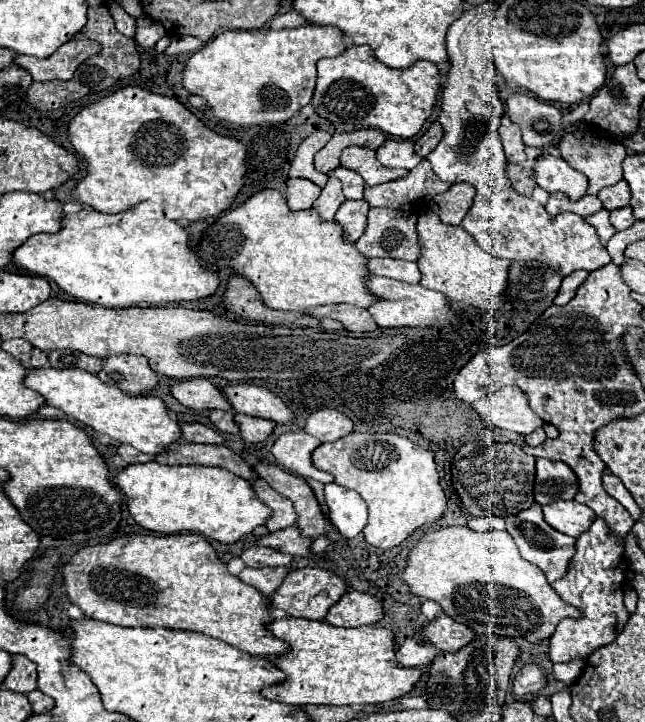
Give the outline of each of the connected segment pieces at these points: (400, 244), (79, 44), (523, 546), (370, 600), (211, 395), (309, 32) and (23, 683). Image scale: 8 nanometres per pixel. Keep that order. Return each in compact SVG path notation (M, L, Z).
M371 208L369 224L365 234L355 242L355 248L367 258L399 258L399 260L419 260L421 246L417 234L417 214L391 210L391 208Z
M77 34L77 38L63 44L59 48L59 52L55 52L49 58L15 56L15 64L25 68L33 76L33 80L37 80L37 82L71 80L77 66L83 64L83 60L87 60L99 52L101 52L99 44L85 38L83 34Z
M533 504L531 508L527 508L525 512L519 512L515 516L505 516L503 518L505 524L507 524L507 532L513 536L515 544L519 546L519 552L525 560L529 560L531 564L539 566L547 580L553 582L561 576L567 574L567 568L569 568L569 560L573 558L575 554L575 538L571 536L565 536L561 532L557 532L555 528L551 528L545 520L543 520L543 510L539 504Z
M347 592L327 614L327 622L333 626L357 628L365 624L375 624L383 618L381 600L363 594L363 592Z
M191 378L175 382L171 386L171 396L183 406L193 410L213 410L213 408L231 410L227 398L223 398L219 388L213 386L207 378Z
M301 26L293 30L227 30L207 42L199 52L195 52L183 70L183 86L201 98L213 108L213 114L219 120L227 120L239 126L253 126L265 122L283 122L289 120L297 110L311 102L317 82L317 60L327 56L339 56L347 50L345 34L335 26Z
M15 654L13 656L13 668L3 682L3 688L19 692L19 694L29 694L31 690L35 690L37 688L35 664L29 658Z

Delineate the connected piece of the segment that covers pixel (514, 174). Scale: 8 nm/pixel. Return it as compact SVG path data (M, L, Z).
M509 164L507 166L507 172L509 172L509 180L513 184L513 188L519 192L519 194L525 194L525 196L531 196L533 190L535 190L535 178L533 178L533 170L527 168L527 166L517 166L517 164Z

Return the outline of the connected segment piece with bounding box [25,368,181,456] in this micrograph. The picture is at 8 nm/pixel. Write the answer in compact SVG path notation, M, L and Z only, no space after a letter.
M39 368L29 370L25 378L25 386L39 392L47 404L63 410L69 420L77 420L89 428L93 428L99 434L105 434L113 440L119 440L123 444L131 444L139 452L145 454L161 454L165 452L173 442L181 440L181 426L177 420L169 418L167 406L157 396L131 396L123 392L121 388L115 388L111 384L103 384L95 374L89 374L79 368Z

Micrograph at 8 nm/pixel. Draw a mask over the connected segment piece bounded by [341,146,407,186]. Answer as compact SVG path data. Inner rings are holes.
M347 146L341 154L341 166L361 174L367 186L385 184L389 180L403 178L407 174L407 170L401 170L401 168L385 168L383 164L379 164L373 150L361 148L361 146Z

